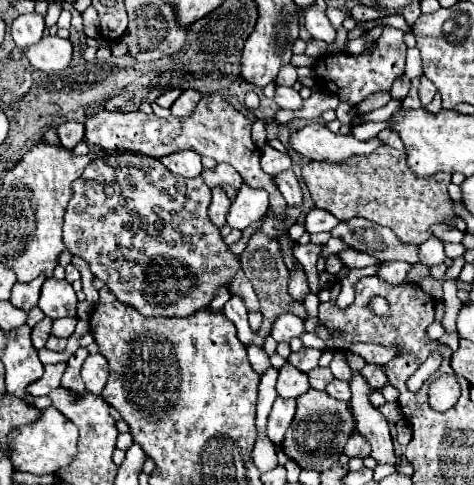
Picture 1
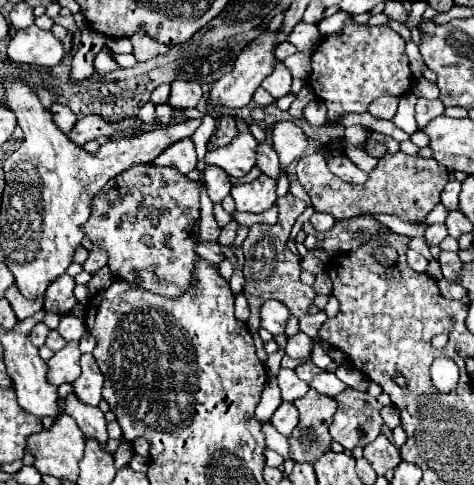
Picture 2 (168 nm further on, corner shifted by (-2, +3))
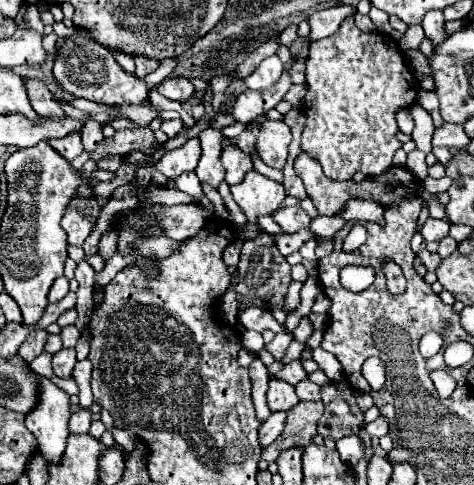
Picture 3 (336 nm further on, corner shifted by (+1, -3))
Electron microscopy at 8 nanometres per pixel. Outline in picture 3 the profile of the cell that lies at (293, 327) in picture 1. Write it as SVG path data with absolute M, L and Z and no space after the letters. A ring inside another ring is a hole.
M245 308L237 314L237 320L241 326L245 326L247 330L255 330L255 332L263 332L265 328L273 330L273 332L287 332L285 326L281 326L273 316L271 312L263 310L263 308Z

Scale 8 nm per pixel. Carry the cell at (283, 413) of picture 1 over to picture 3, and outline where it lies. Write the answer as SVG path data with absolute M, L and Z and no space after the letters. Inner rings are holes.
M273 412L259 428L259 444L261 448L267 448L285 428L285 412Z

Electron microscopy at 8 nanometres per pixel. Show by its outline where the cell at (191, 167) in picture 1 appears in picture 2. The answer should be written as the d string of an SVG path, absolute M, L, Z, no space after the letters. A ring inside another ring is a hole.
M190 138L182 140L182 142L174 142L174 146L168 146L168 150L164 150L154 164L158 166L172 166L176 170L180 170L182 174L190 172Z

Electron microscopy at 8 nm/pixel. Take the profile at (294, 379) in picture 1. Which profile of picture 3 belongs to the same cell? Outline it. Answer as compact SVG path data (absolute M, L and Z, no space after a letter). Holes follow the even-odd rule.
M271 378L269 390L267 390L267 406L271 412L287 412L297 402L299 402L299 398L297 398L293 386Z

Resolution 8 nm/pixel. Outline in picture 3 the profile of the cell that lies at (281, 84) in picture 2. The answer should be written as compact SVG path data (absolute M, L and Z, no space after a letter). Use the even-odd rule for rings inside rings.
M269 56L265 58L259 68L245 80L245 84L251 90L259 90L259 88L267 88L271 84L275 84L275 80L279 80L283 70L283 62L279 60L279 56Z

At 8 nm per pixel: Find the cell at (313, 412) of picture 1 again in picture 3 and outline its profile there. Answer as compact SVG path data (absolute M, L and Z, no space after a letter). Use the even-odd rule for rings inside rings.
M299 402L291 410L287 410L287 422L283 434L261 452L261 458L267 462L275 462L281 450L311 444L311 438L317 434L317 420L323 414L323 402Z

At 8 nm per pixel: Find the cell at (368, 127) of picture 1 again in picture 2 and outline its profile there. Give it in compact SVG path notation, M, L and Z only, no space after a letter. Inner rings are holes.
M406 94L400 98L400 104L398 104L398 110L392 118L392 122L402 128L406 134L412 134L418 130L416 126L416 118L414 118L414 106L416 106L418 98L414 94Z

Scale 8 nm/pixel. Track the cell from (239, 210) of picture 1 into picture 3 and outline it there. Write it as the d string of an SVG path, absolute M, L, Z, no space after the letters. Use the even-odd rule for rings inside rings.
M257 170L247 172L241 184L231 186L231 194L249 222L255 222L259 214L271 214L277 210L287 196L279 182L259 174Z

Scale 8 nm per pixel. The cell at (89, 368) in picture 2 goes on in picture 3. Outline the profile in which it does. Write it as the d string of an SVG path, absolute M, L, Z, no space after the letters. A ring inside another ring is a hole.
M83 408L71 416L71 422L69 422L71 434L87 434L89 426L91 426L91 412L89 410Z

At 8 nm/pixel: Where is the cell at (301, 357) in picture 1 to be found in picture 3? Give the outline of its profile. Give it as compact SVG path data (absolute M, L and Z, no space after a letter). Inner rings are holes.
M281 332L281 334L275 334L275 338L269 344L265 344L265 348L275 356L275 360L281 360L285 350L287 350L287 346L291 344L291 340L293 340L291 334L283 334Z

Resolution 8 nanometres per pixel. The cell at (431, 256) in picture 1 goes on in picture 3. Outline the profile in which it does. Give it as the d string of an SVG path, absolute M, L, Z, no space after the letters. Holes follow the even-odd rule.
M427 218L423 228L421 228L421 236L431 242L441 242L445 236L449 234L449 222L447 220L435 220L435 218Z

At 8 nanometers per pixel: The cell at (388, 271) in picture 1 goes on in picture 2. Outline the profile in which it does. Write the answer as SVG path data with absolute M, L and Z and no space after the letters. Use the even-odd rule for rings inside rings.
M408 250L406 256L408 256L408 266L410 266L412 270L416 270L416 272L424 272L424 270L426 270L428 260L426 260L424 256L418 256L418 254L412 252L412 250Z

